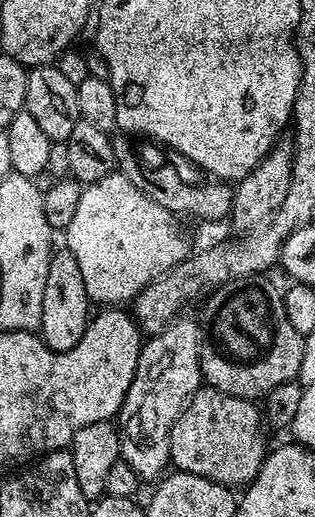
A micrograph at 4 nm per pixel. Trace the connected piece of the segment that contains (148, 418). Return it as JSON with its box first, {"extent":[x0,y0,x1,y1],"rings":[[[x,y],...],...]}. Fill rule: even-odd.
{"extent":[115,316,203,479],"rings":[[[188,316],[178,318],[167,329],[152,335],[142,345],[131,388],[127,388],[127,396],[115,419],[121,436],[121,458],[137,473],[138,479],[160,479],[170,465],[171,428],[203,386],[202,345],[202,327],[200,330]]]}

